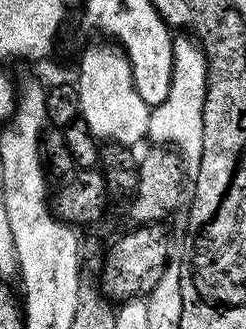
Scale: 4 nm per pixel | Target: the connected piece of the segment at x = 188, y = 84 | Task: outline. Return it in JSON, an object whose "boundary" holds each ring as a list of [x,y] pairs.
{"boundary":[[[175,36],[172,47],[172,83],[168,87],[164,103],[155,105],[150,110],[146,136],[155,146],[172,147],[182,159],[183,170],[190,175],[198,172],[204,151],[204,99],[207,79],[206,52],[201,45],[193,36]]]}

